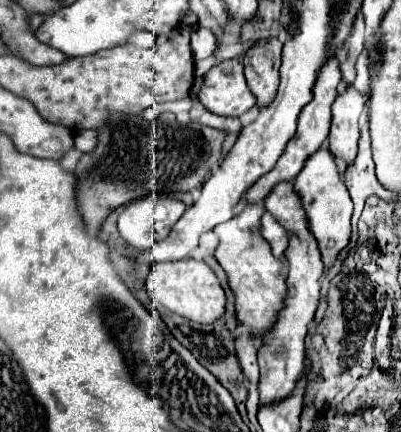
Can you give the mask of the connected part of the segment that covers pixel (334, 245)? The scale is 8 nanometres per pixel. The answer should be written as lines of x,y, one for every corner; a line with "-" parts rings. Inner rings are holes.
323,145
321,149
317,149
307,161
305,167
301,169
301,173
295,177
295,189
299,191
301,199
303,199
303,207
307,211
307,219
309,219
309,229
315,235
315,239
319,241
319,249
323,253
323,263
325,269
329,269
333,265
335,255
349,245
349,237
351,237
351,213
353,213
353,201
349,197
349,191
345,187
343,175
335,165
335,157
333,153

